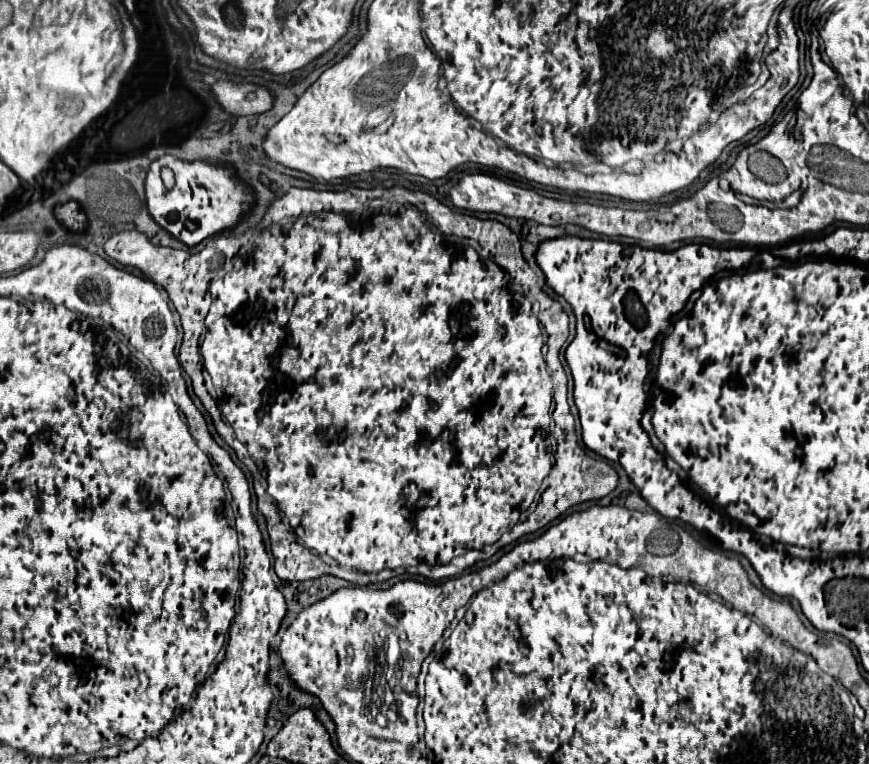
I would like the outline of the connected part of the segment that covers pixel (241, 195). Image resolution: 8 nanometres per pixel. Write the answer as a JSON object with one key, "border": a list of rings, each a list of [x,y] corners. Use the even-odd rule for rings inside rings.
{"border":[[[163,155],[155,159],[149,167],[145,179],[145,205],[153,221],[163,227],[171,237],[179,239],[187,247],[195,247],[203,239],[237,225],[239,217],[249,211],[253,203],[251,189],[237,179],[237,173],[233,167],[221,167],[221,165],[209,165],[209,163],[187,163],[173,155]],[[161,167],[169,167],[175,173],[175,187],[167,193],[161,183]],[[193,221],[197,223],[195,231],[185,229],[185,223]]]}

